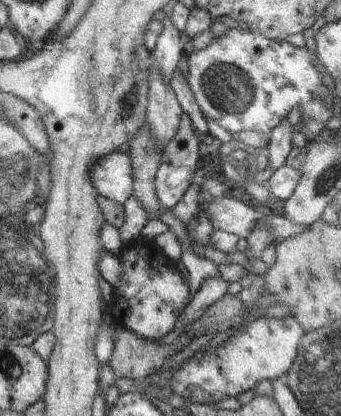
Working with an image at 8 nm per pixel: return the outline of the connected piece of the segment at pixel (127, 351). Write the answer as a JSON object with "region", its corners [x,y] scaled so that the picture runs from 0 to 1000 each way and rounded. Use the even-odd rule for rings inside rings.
{"region":[[[343,784],[343,813],[314,877],[326,880],[340,909],[419,913],[460,889],[472,892],[493,853],[510,856],[531,844],[510,832],[437,827],[396,800]]]}

